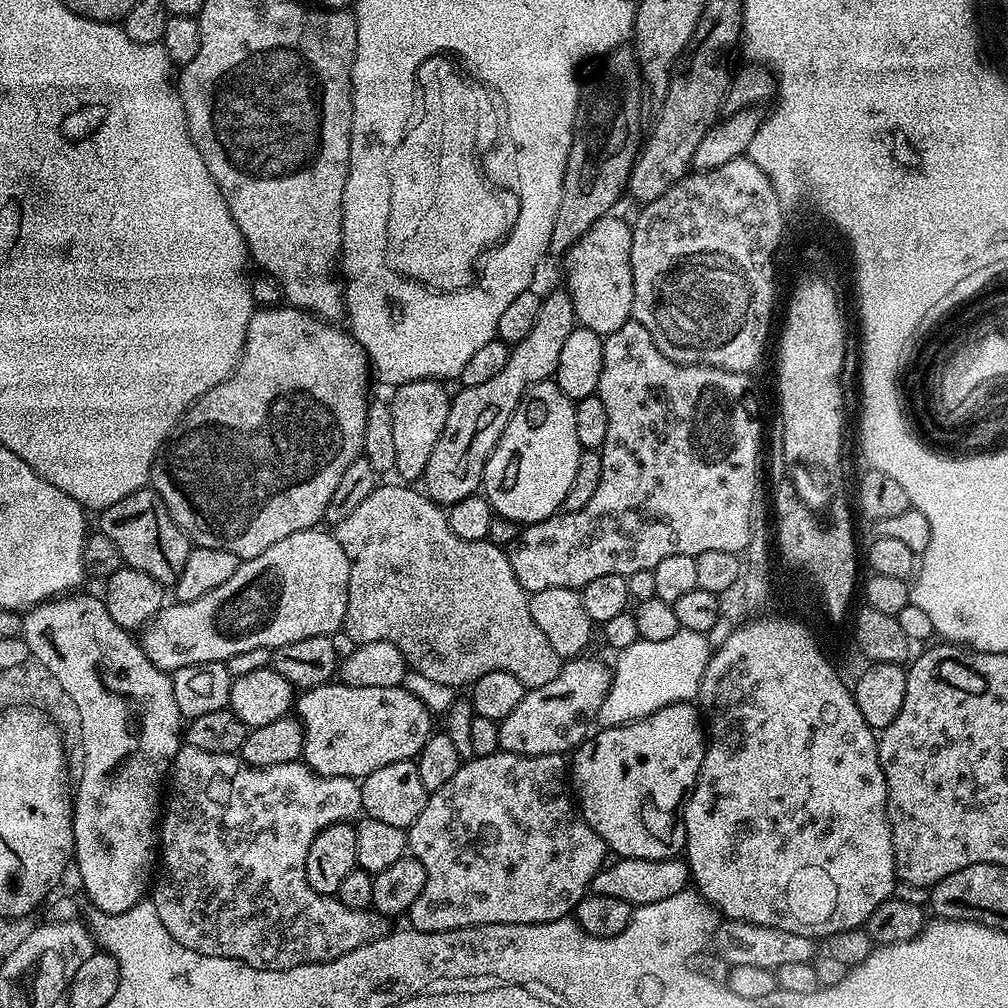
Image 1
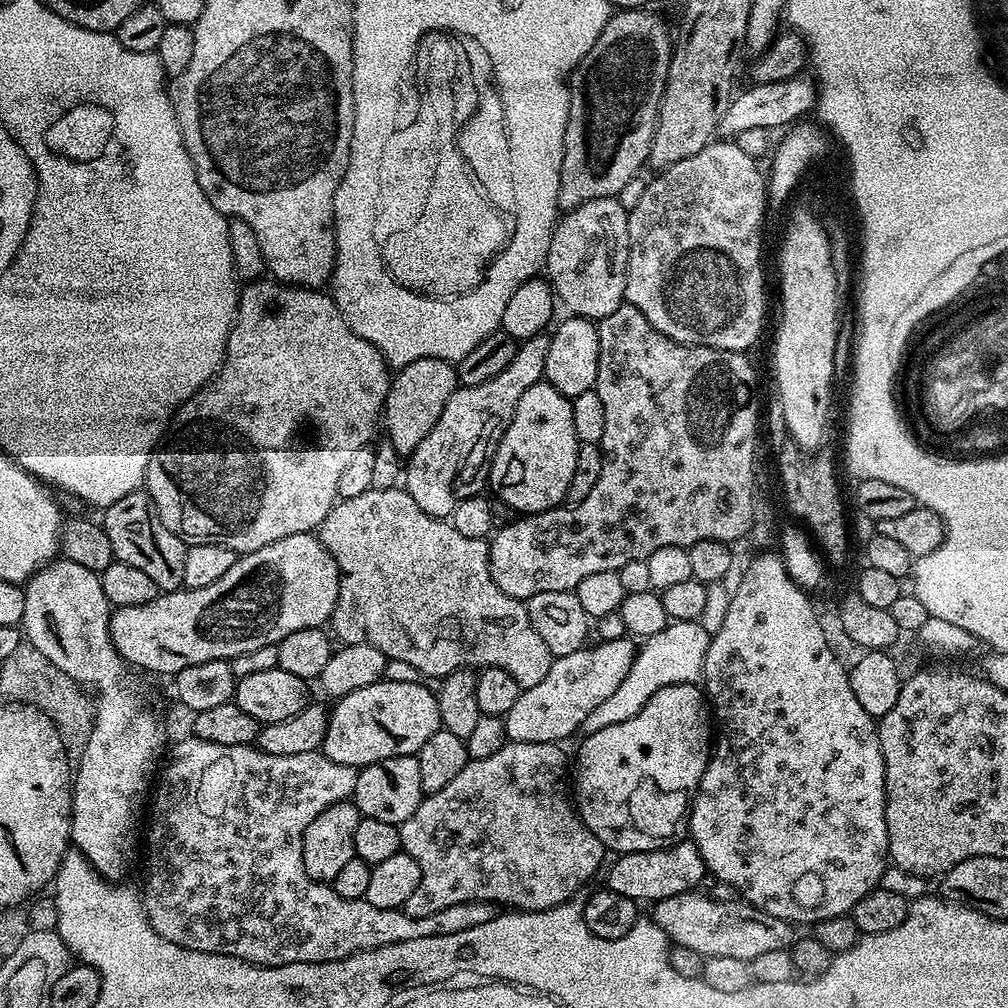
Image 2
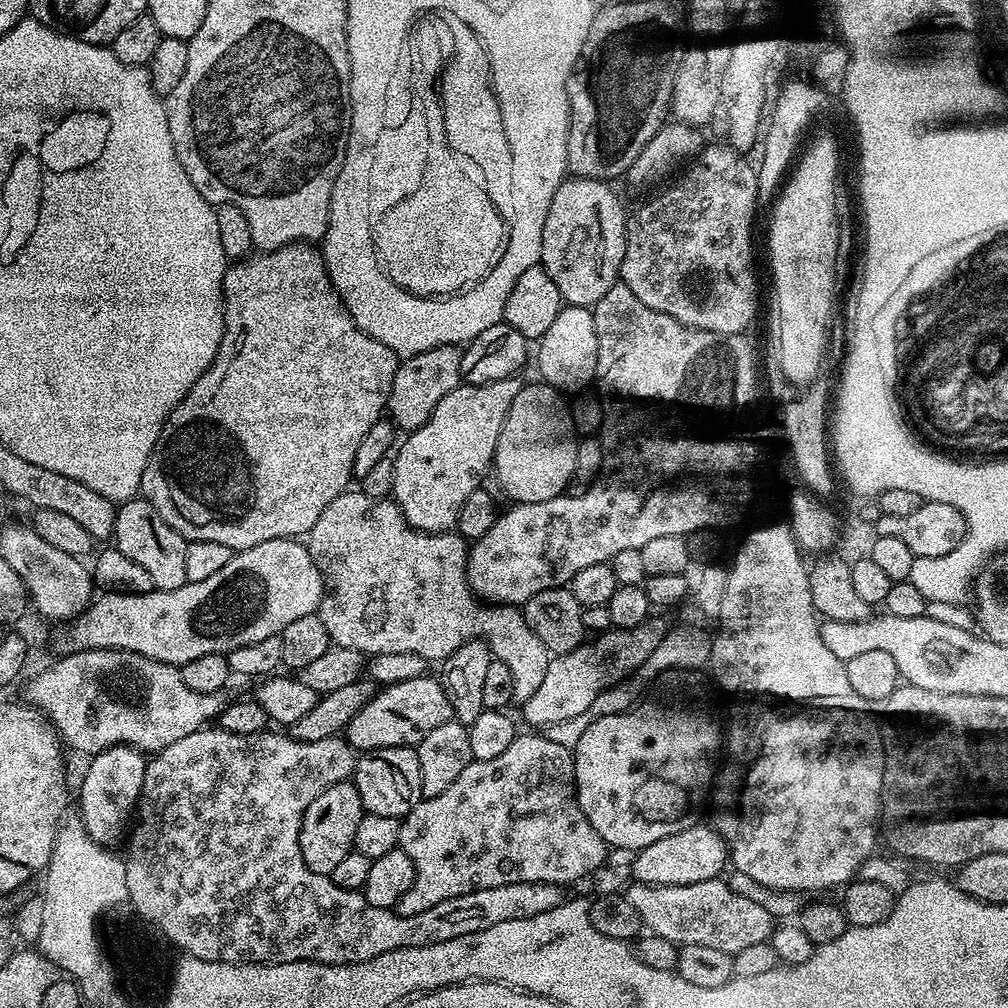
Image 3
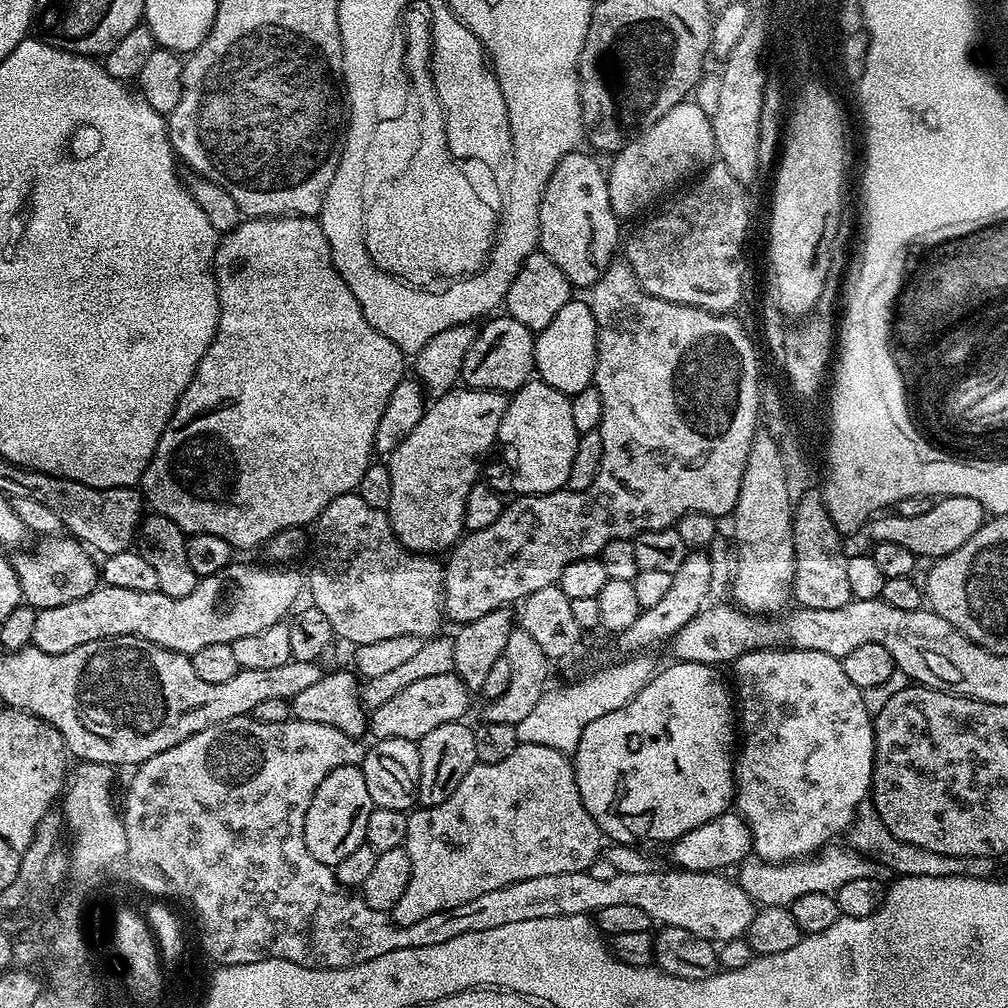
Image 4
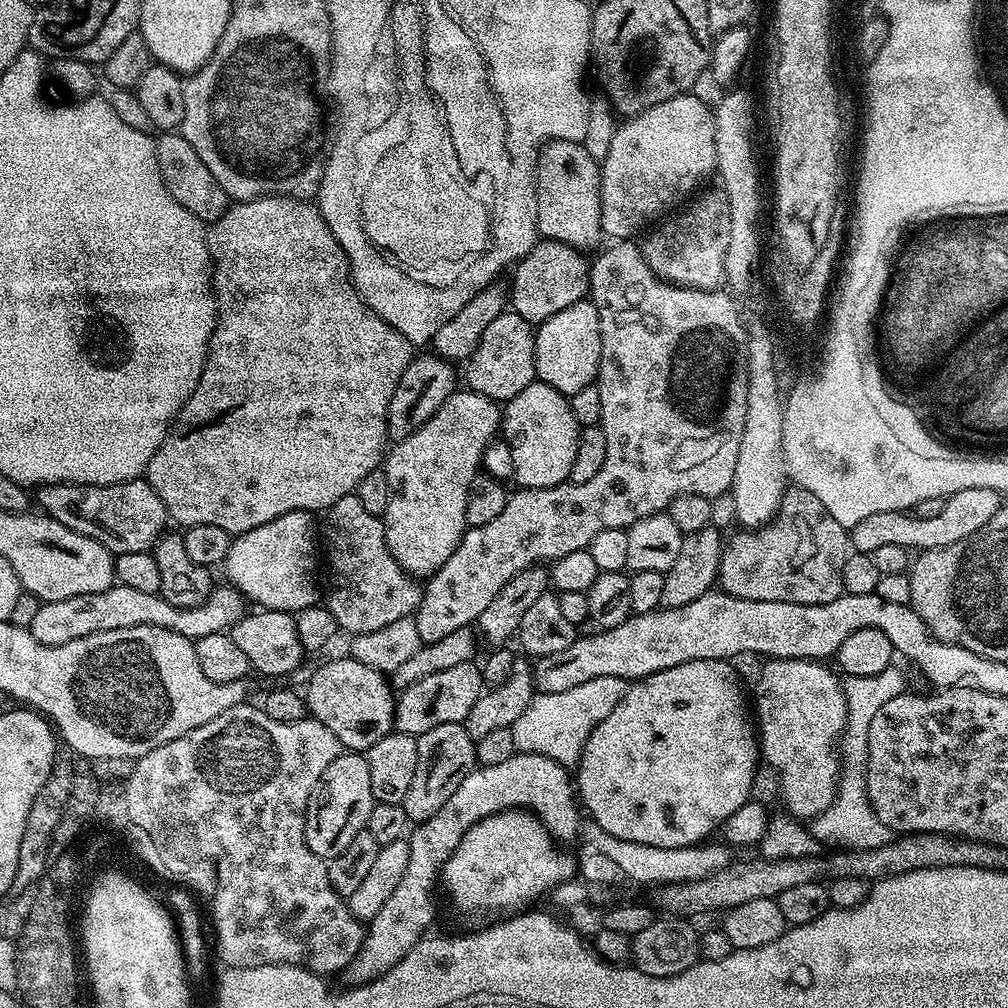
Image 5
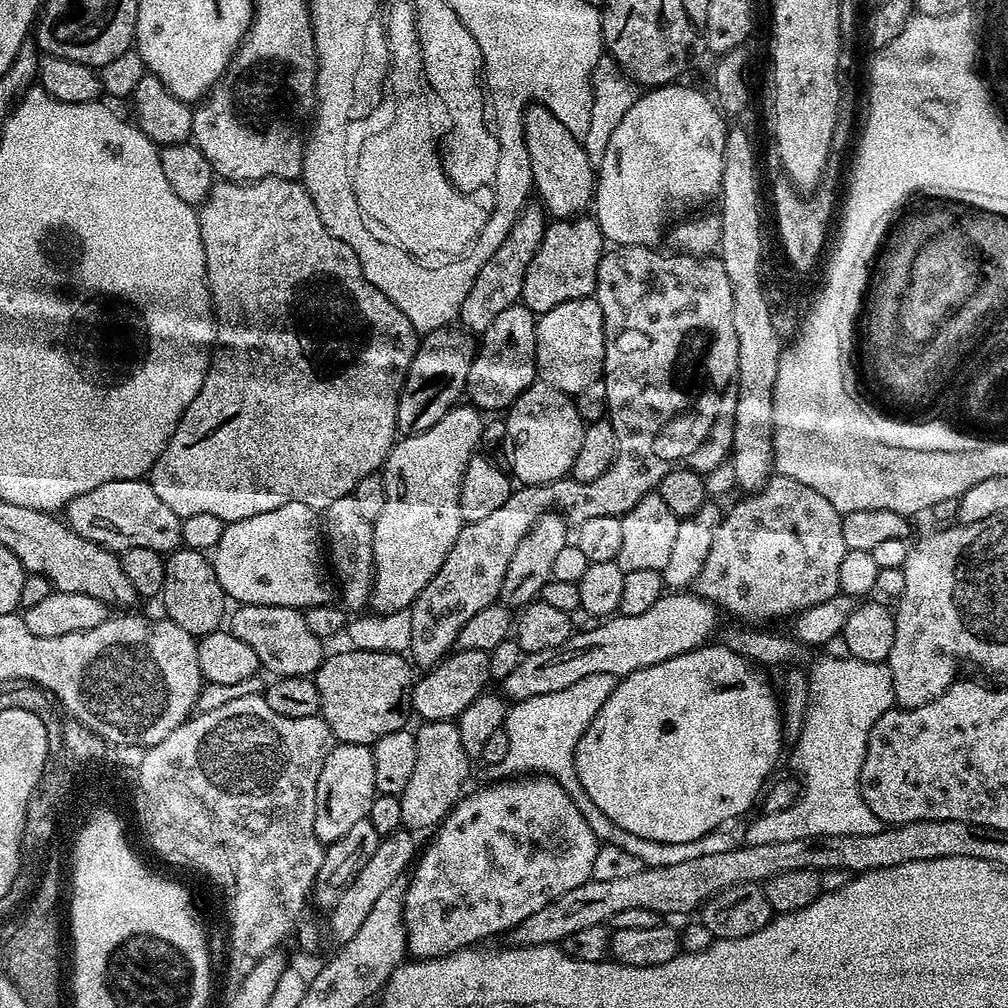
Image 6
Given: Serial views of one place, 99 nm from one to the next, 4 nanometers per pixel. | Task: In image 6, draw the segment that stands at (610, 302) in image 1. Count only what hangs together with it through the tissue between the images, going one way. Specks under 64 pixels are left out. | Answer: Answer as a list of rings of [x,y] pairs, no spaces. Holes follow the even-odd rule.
[[[531,103],[524,110],[524,141],[530,154],[535,195],[549,217],[570,220],[589,211],[594,200],[597,173],[590,166],[581,137],[575,136],[546,106]]]

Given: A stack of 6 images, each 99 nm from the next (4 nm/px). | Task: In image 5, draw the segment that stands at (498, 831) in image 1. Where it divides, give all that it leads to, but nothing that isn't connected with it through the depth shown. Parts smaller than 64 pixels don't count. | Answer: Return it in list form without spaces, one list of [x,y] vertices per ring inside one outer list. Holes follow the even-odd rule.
[[[519,752],[506,758],[500,765],[474,768],[437,814],[411,829],[407,837],[410,857],[406,874],[402,874],[402,882],[398,882],[394,894],[386,898],[382,910],[367,921],[362,950],[358,950],[346,969],[346,976],[352,979],[353,985],[365,984],[367,980],[391,971],[399,960],[406,958],[418,941],[425,939],[429,931],[427,928],[436,916],[436,900],[432,895],[436,888],[438,892],[438,881],[450,854],[470,826],[484,817],[512,808],[535,812],[557,841],[565,842],[581,835],[582,808],[576,797],[571,773],[560,763],[545,755]]]

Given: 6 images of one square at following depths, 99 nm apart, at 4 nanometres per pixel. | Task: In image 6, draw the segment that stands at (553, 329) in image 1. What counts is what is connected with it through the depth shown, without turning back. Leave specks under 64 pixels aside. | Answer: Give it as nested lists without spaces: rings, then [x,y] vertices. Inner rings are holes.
[[[475,406],[464,407],[451,408],[445,416],[438,418],[438,422],[434,422],[434,426],[430,426],[430,430],[422,430],[422,434],[397,439],[388,461],[384,463],[382,475],[386,482],[386,506],[372,525],[374,562],[370,604],[377,613],[411,609],[426,582],[430,582],[430,578],[438,574],[438,566],[446,562],[446,554],[450,554],[454,538],[458,538],[460,529],[465,525],[460,513],[460,487],[466,466],[479,449],[476,447],[484,432],[485,417]]]

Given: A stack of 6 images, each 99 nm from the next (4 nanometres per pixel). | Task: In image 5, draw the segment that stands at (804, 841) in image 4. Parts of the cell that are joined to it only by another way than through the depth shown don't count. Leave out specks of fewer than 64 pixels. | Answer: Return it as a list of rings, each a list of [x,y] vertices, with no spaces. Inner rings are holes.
[[[769,659],[765,664],[768,665],[756,680],[756,693],[750,696],[758,729],[758,752],[763,763],[765,760],[780,779],[780,796],[788,807],[787,815],[801,822],[811,822],[834,802],[840,784],[842,757],[837,745],[848,724],[844,686],[841,677],[835,671],[832,673],[827,663],[818,660]]]

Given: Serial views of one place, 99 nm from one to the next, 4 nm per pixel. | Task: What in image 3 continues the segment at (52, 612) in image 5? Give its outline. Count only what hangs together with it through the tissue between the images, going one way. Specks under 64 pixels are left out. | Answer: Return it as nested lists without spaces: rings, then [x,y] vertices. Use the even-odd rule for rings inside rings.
[[[296,538],[271,540],[270,542],[262,542],[258,546],[233,554],[230,562],[226,562],[226,566],[222,566],[222,570],[218,570],[218,574],[213,574],[211,578],[206,578],[203,582],[188,582],[178,590],[170,590],[169,592],[153,590],[146,594],[110,592],[97,595],[75,622],[61,627],[64,629],[56,637],[55,635],[51,637],[50,645],[52,644],[57,657],[72,656],[75,652],[85,652],[91,648],[117,648],[127,652],[137,652],[146,658],[154,658],[163,664],[179,666],[192,661],[193,658],[202,658],[202,654],[218,654],[219,652],[227,654],[233,652],[238,646],[250,646],[250,642],[262,642],[262,638],[279,636],[282,630],[286,630],[286,626],[290,626],[290,622],[296,621],[297,618],[306,618],[313,615],[319,609],[322,597],[324,597],[324,575],[318,570],[318,566],[314,566],[314,558],[310,558],[307,547]]]

